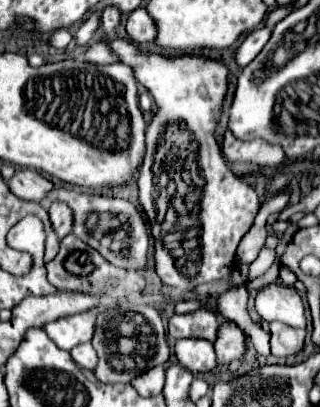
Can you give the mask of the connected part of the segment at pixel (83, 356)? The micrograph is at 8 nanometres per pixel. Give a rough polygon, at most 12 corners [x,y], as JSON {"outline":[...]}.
{"outline":[[90,343],[70,351],[72,359],[88,371],[94,371],[98,355]]}

